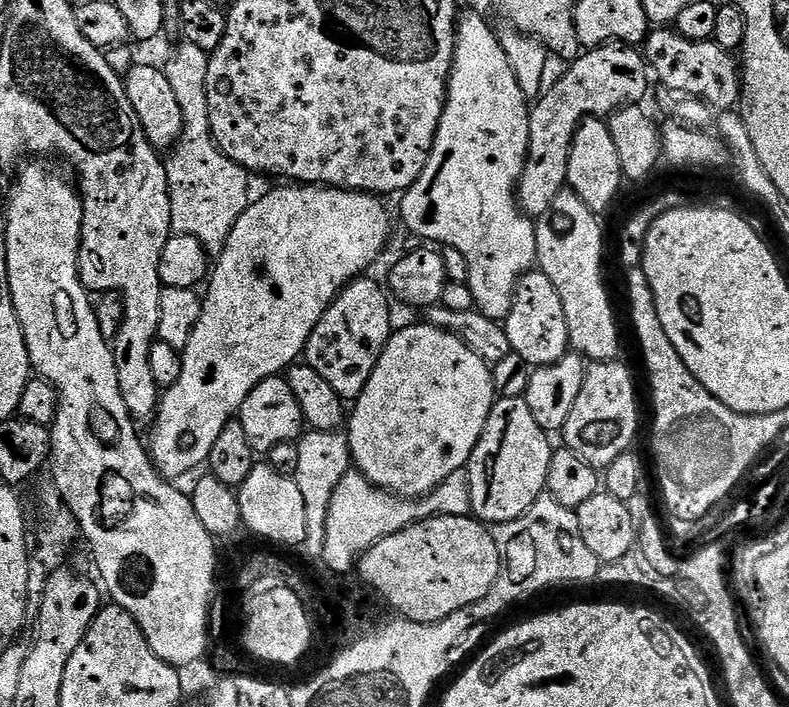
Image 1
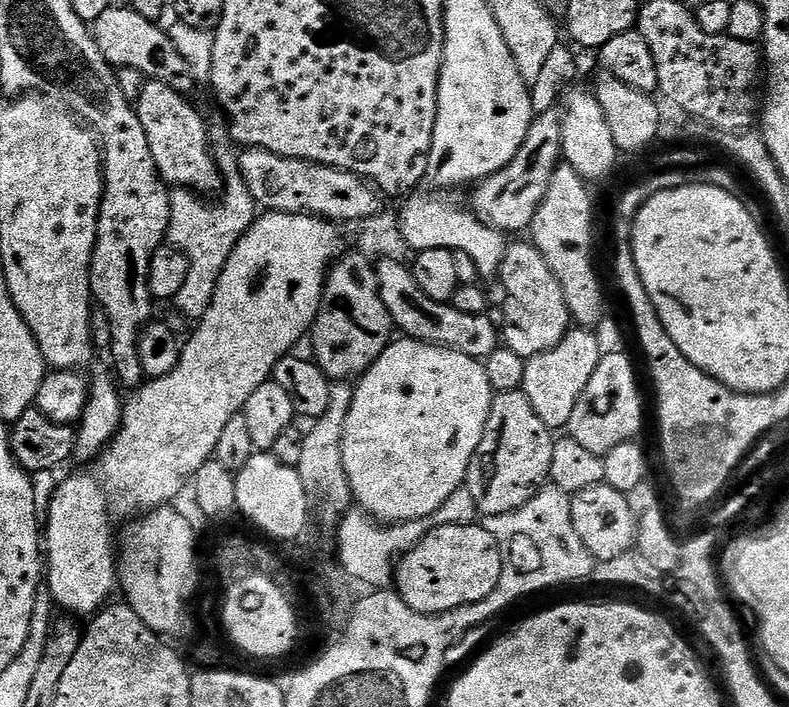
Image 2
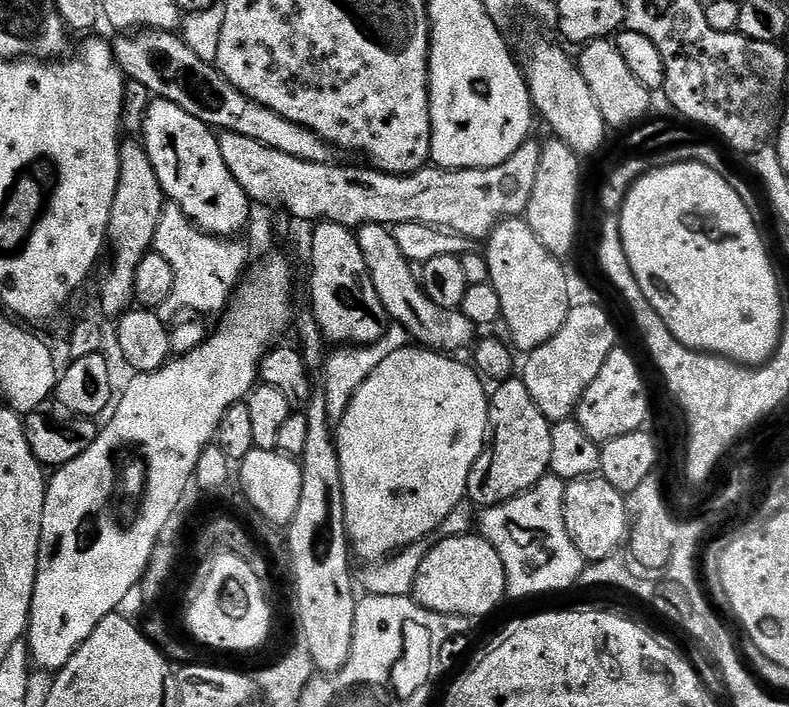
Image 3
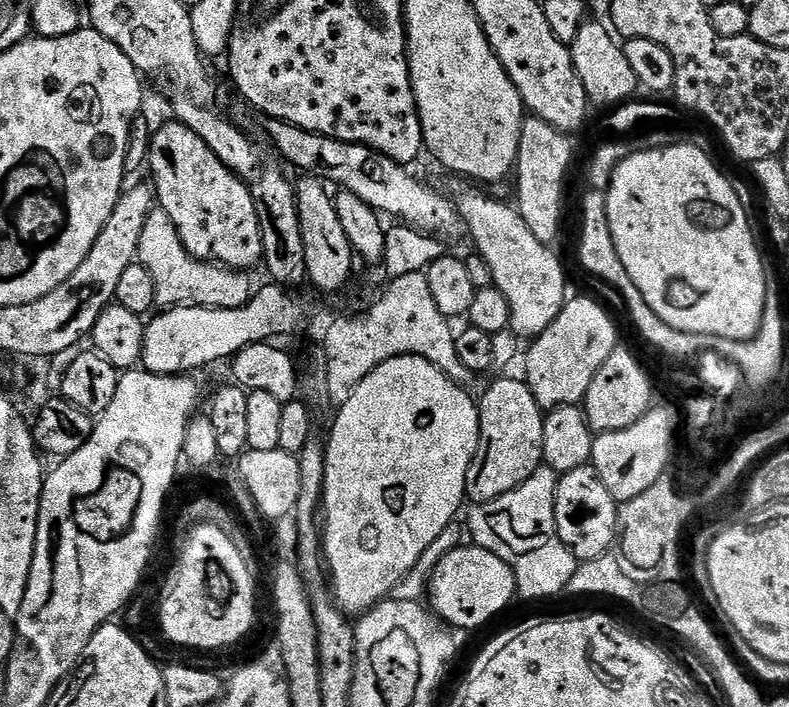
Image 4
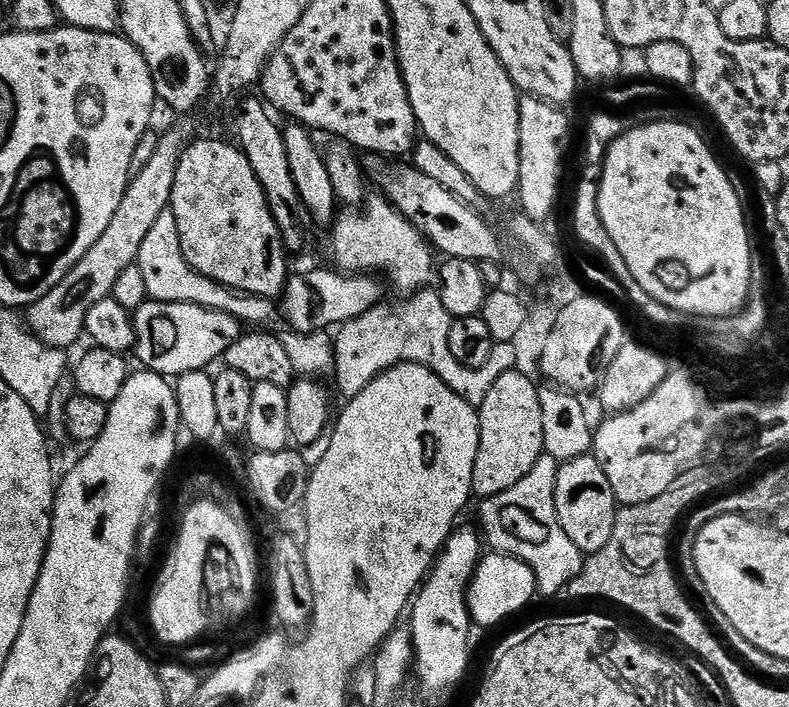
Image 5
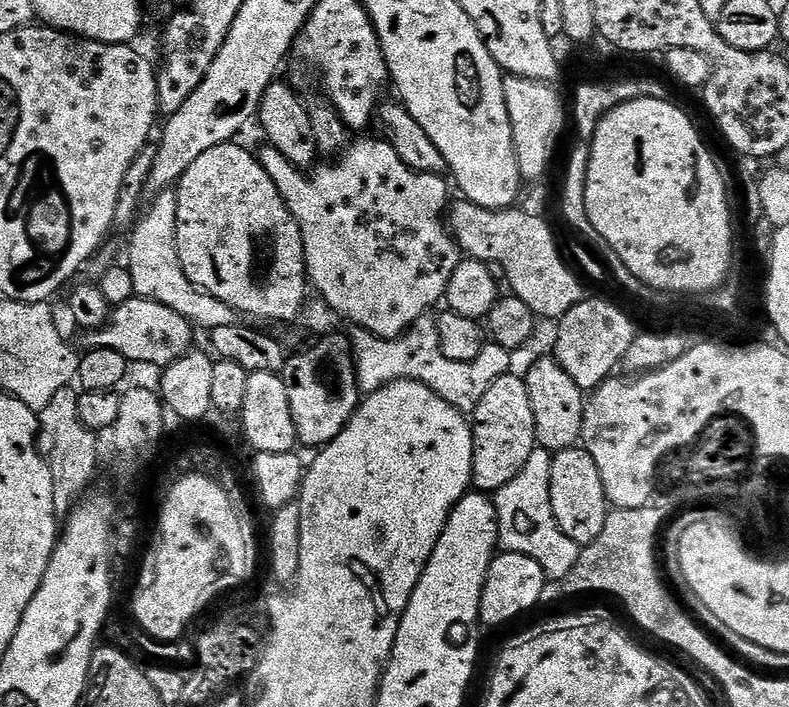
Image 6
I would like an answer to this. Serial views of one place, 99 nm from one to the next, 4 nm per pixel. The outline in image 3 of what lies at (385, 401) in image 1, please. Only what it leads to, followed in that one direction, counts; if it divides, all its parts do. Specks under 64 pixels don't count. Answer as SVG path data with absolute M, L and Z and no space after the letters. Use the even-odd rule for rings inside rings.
M409 346L398 350L394 354L390 354L390 358L386 358L386 362L382 362L382 366L378 366L378 370L374 370L374 374L370 374L370 378L366 378L366 382L362 382L362 386L358 390L358 394L354 394L346 414L335 425L336 449L342 470L344 525L348 531L348 543L357 561L360 559L368 560L364 562L383 562L416 540L429 539L436 533L438 526L442 526L442 522L446 522L446 514L450 514L450 510L465 503L470 470L474 466L474 462L478 462L478 458L484 453L488 440L488 402L490 399L486 388L484 392L486 384L480 373L476 371L475 367L465 364L460 361L460 358L453 358L442 352L433 352L423 346Z

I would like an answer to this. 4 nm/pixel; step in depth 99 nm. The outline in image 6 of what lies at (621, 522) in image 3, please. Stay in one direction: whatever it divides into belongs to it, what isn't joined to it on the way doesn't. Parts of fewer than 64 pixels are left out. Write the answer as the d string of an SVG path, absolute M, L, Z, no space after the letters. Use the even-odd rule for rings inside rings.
M582 446L567 448L555 453L550 466L550 506L554 510L554 518L574 543L588 545L602 532L610 511L608 495L602 486L602 474L598 474L598 466L594 458Z

